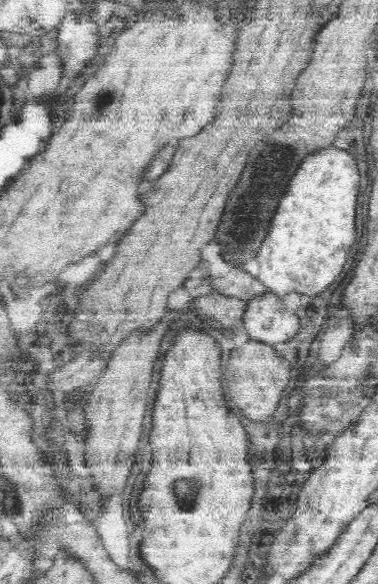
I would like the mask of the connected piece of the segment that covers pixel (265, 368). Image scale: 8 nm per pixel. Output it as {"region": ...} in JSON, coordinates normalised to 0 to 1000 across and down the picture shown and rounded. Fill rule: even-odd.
{"region":[[[661,580],[638,596],[619,598],[606,610],[601,630],[587,640],[587,656],[603,664],[608,685],[635,699],[640,712],[661,723],[698,723],[725,712],[735,692],[767,658],[772,632],[757,616],[720,592]]]}

